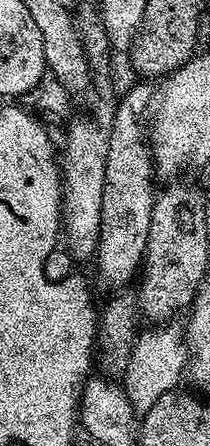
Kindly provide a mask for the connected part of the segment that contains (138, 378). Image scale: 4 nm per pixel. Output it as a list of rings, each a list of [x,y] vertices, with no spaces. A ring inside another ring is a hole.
[[[160,323],[155,327],[139,334],[136,345],[132,348],[130,363],[126,363],[126,371],[122,375],[122,388],[127,395],[133,409],[137,414],[143,415],[162,399],[162,395],[173,392],[176,385],[186,373],[188,363],[188,347],[186,344],[186,333],[176,323]]]

